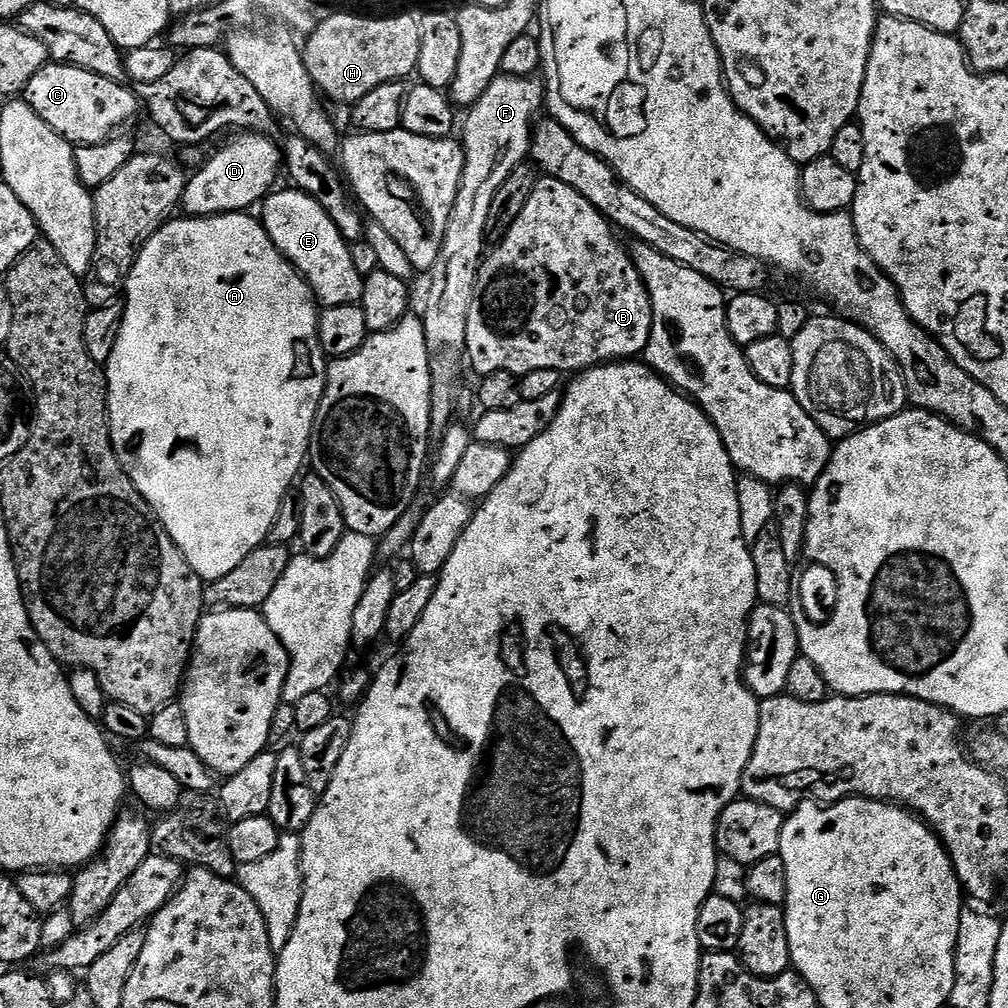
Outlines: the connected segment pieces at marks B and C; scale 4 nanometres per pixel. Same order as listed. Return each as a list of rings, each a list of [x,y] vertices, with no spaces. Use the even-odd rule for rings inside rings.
[[[553,176],[537,179],[534,194],[530,194],[530,202],[526,202],[522,214],[514,218],[514,226],[510,226],[506,238],[502,238],[502,242],[485,255],[480,265],[474,298],[470,302],[470,314],[466,318],[466,342],[463,346],[463,351],[468,352],[468,360],[476,371],[475,375],[482,377],[498,370],[506,370],[519,377],[530,374],[530,370],[558,370],[562,374],[575,374],[586,368],[595,368],[598,364],[630,360],[643,354],[652,333],[652,303],[629,249],[620,245],[619,238],[613,224],[598,210],[594,210],[594,206],[590,206],[590,202],[586,202],[586,198],[574,190],[574,186],[566,186],[566,182],[558,182]]]
[[[49,62],[44,65],[42,70],[38,70],[38,74],[34,74],[34,78],[30,78],[30,82],[25,86],[22,99],[24,103],[29,104],[34,110],[34,114],[38,114],[38,118],[42,118],[42,122],[46,122],[46,126],[50,126],[50,130],[54,130],[64,140],[73,146],[87,146],[90,144],[100,144],[102,141],[109,139],[113,135],[115,128],[120,128],[123,124],[128,124],[136,116],[136,111],[141,111],[142,105],[138,99],[137,93],[127,88],[127,83],[119,80],[111,80],[110,78],[102,78],[102,74],[94,74],[90,70],[82,70],[73,64],[57,64]]]

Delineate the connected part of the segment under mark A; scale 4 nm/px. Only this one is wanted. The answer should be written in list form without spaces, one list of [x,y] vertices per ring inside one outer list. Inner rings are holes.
[[[227,212],[221,216],[188,216],[183,219],[173,218],[168,223],[163,224],[153,234],[150,242],[146,242],[146,246],[138,254],[138,258],[128,275],[128,283],[126,285],[128,297],[123,297],[122,300],[124,317],[118,330],[118,342],[114,342],[114,354],[110,354],[106,365],[106,375],[108,377],[108,421],[110,422],[110,430],[112,431],[114,450],[122,462],[126,474],[134,482],[138,494],[142,494],[142,498],[146,498],[146,502],[154,510],[154,514],[160,519],[162,526],[170,534],[170,538],[178,546],[178,550],[186,558],[186,562],[190,562],[192,569],[198,573],[200,579],[205,582],[211,582],[222,578],[222,574],[230,574],[230,570],[234,570],[234,566],[238,566],[238,562],[242,562],[242,558],[246,558],[246,554],[250,554],[267,541],[270,534],[270,526],[274,522],[274,518],[278,518],[278,506],[282,506],[282,498],[297,483],[298,477],[301,475],[300,467],[303,464],[305,467],[314,418],[318,414],[318,406],[322,402],[324,387],[328,385],[329,361],[326,359],[322,346],[318,342],[318,322],[320,321],[318,301],[312,295],[308,283],[300,276],[300,271],[274,246],[270,234],[265,230],[263,223],[257,217],[255,220],[252,214],[248,212]]]

